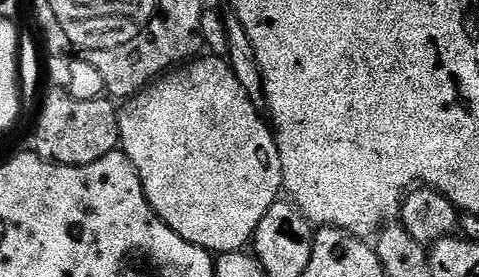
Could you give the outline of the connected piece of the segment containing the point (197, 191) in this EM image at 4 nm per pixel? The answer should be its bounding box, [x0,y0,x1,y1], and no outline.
[118,57,284,255]

